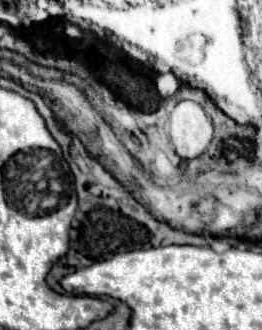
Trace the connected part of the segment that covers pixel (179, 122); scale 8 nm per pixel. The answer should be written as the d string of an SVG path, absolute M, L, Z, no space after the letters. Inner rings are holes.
M180 101L170 115L170 139L182 159L202 155L212 141L212 121L202 105Z

